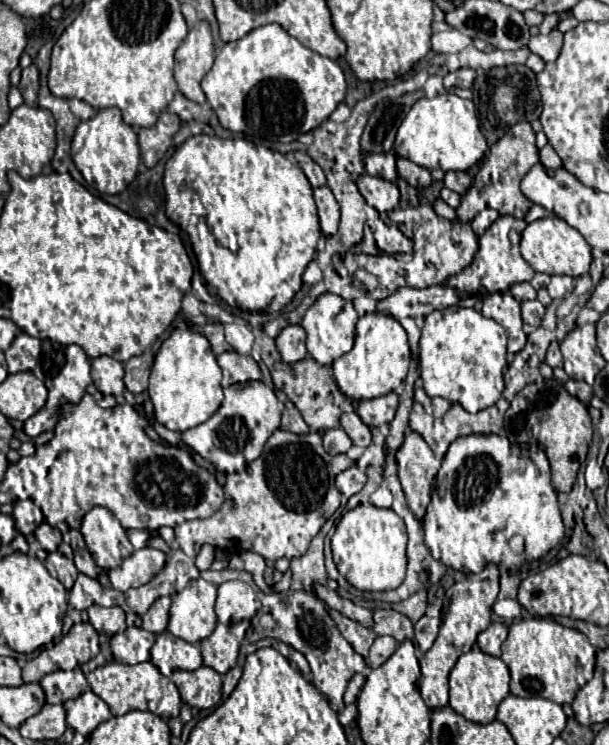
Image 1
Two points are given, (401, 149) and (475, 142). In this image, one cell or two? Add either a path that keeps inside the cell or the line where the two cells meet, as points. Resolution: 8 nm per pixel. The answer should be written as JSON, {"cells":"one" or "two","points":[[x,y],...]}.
{"cells":"one","points":[[442,134]]}

